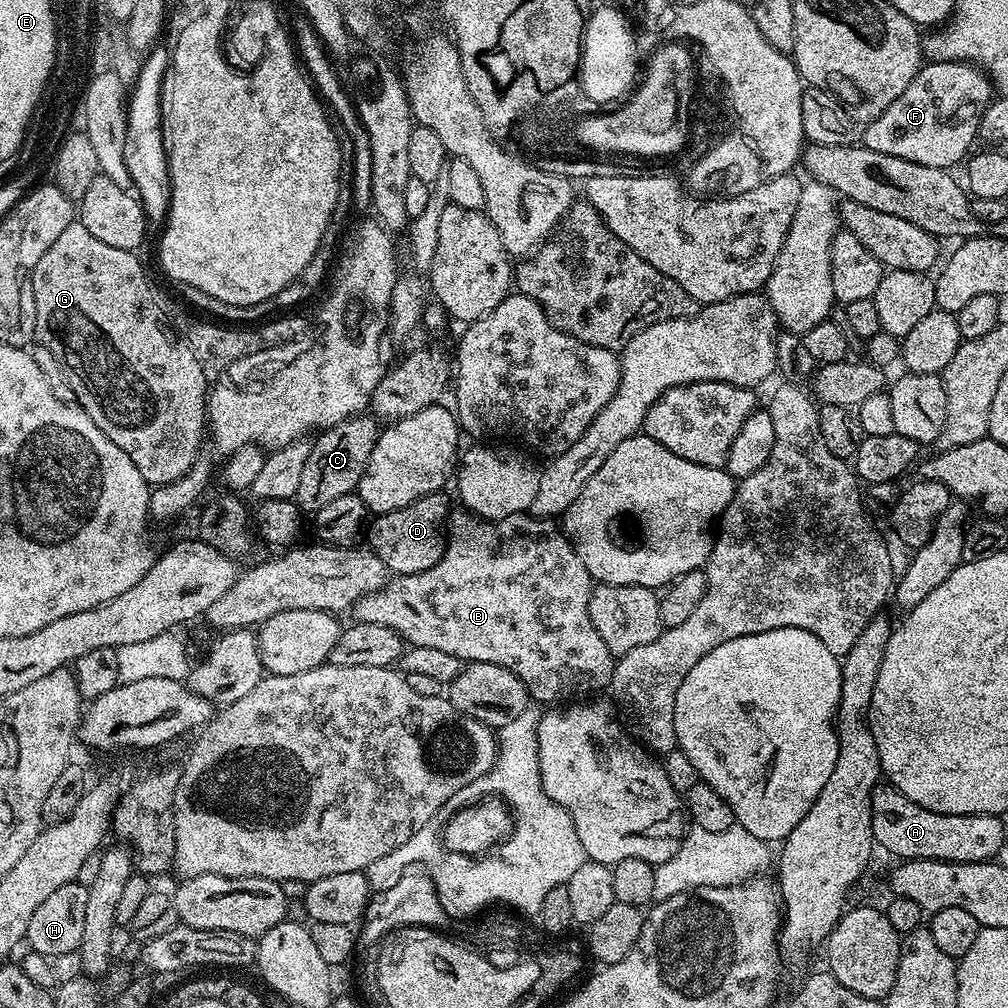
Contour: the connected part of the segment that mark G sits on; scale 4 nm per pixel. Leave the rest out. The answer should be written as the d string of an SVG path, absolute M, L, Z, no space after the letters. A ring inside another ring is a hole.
M79 222L66 226L66 230L58 234L54 246L50 246L50 250L46 250L42 258L38 258L38 266L34 266L32 285L36 307L35 339L42 346L46 346L50 354L54 354L54 358L67 373L66 377L69 386L72 387L75 403L83 408L84 413L94 422L94 426L98 426L98 430L102 430L106 438L110 438L110 442L114 442L114 446L118 446L118 450L122 450L130 458L130 462L138 466L138 474L142 474L146 483L155 486L169 484L182 478L196 463L198 459L196 451L200 448L200 439L203 436L205 439L206 436L206 397L210 391L210 383L208 384L210 376L198 362L194 350L190 350L187 343L177 333L176 337L168 329L168 324L164 321L159 306L156 305L156 296L152 293L151 286L148 285L148 276L144 273L138 257L136 252L118 250L106 242L101 242L99 238L94 238L94 234L90 234L90 230L86 230L86 226L82 226Z

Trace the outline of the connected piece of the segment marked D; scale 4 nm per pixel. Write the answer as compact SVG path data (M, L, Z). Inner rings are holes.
M443 491L431 492L410 502L410 506L379 513L367 525L367 547L388 567L389 573L398 576L418 574L422 570L430 570L430 566L440 561L444 553L450 511L444 495Z

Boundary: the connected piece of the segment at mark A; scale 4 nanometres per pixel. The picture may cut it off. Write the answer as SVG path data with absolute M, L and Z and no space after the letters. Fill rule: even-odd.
M887 782L877 783L870 798L870 818L872 819L872 839L892 856L906 860L948 860L951 864L983 864L991 861L1004 844L1004 824L999 815L959 816L958 814L938 814L910 802L906 794Z

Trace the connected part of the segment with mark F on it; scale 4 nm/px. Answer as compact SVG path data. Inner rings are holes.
M933 60L921 67L910 86L886 106L882 115L863 125L863 147L922 166L952 170L960 159L961 163L973 151L980 116L993 99L994 89L987 75L975 64Z

